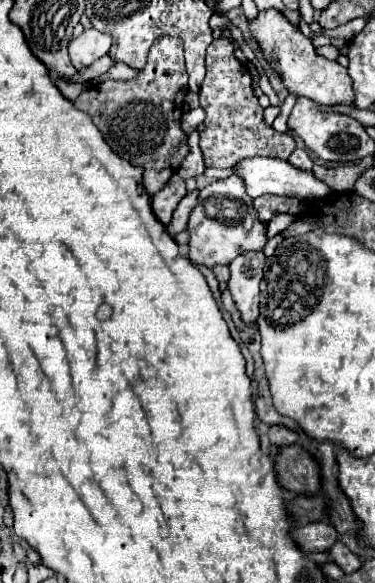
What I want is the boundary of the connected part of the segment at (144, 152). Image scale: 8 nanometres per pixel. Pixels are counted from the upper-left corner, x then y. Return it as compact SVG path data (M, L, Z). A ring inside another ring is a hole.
M159 38L151 46L147 66L131 80L107 80L91 86L73 102L77 110L91 116L101 130L105 142L123 160L143 168L143 186L147 194L159 192L177 172L189 154L187 134L181 130L181 106L187 96L187 70L183 58L183 42L179 38Z

